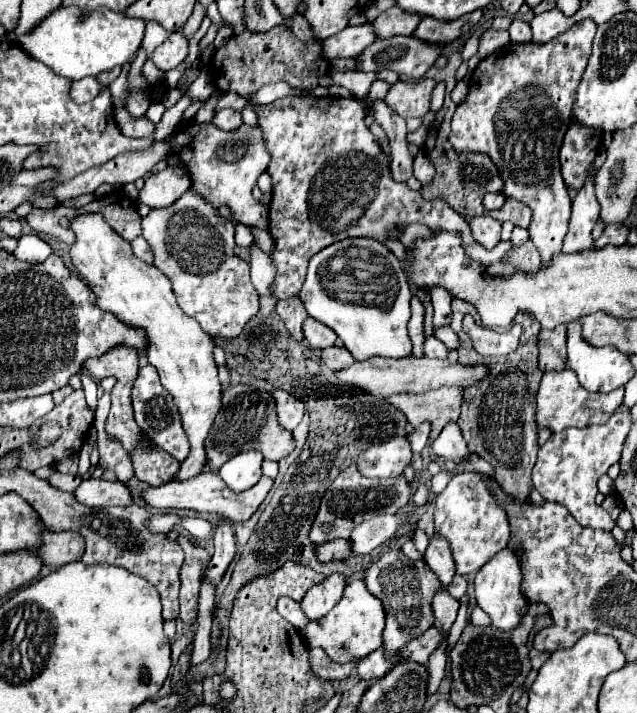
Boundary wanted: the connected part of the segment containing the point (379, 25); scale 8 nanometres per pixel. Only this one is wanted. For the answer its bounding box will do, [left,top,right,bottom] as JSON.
[372,5,422,39]

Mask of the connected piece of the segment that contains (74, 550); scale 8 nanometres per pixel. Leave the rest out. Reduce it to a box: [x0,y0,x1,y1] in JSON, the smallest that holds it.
[36,525,84,571]

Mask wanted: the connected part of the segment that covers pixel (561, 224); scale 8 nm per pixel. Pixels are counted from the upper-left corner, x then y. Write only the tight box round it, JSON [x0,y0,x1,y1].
[450,19,596,265]

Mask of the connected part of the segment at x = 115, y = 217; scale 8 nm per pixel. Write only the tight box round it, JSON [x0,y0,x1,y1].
[84,191,142,241]

